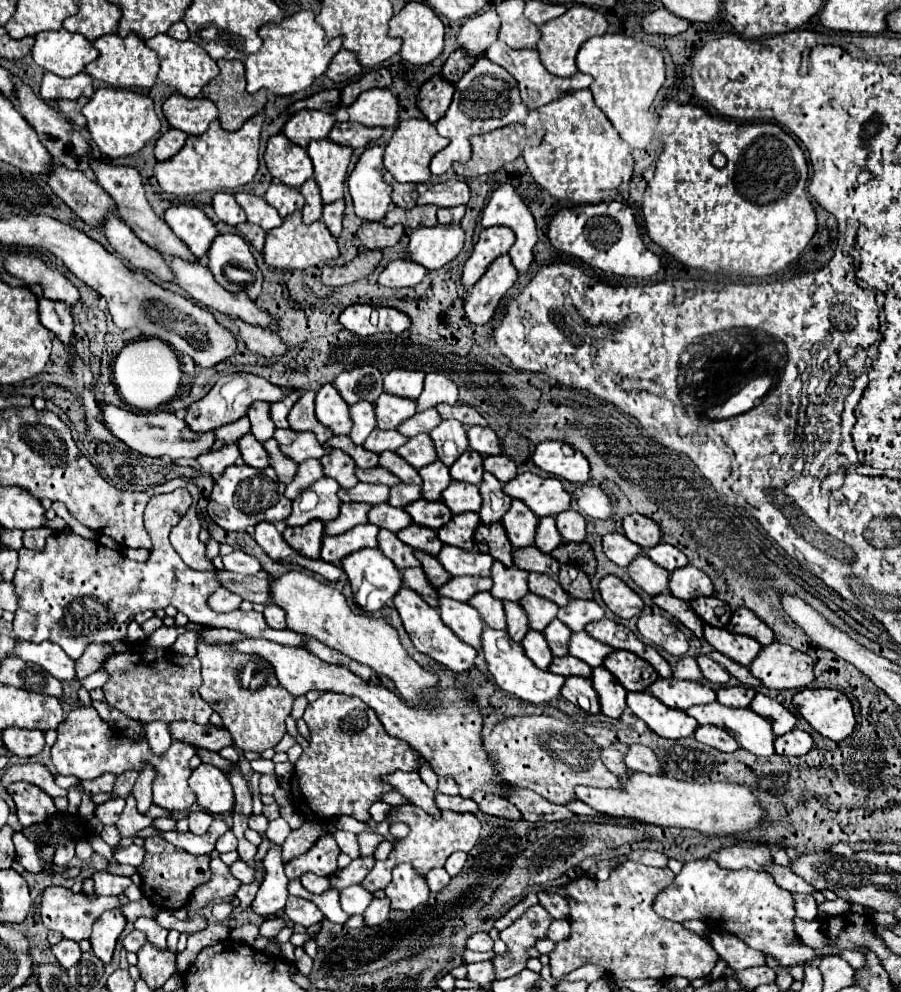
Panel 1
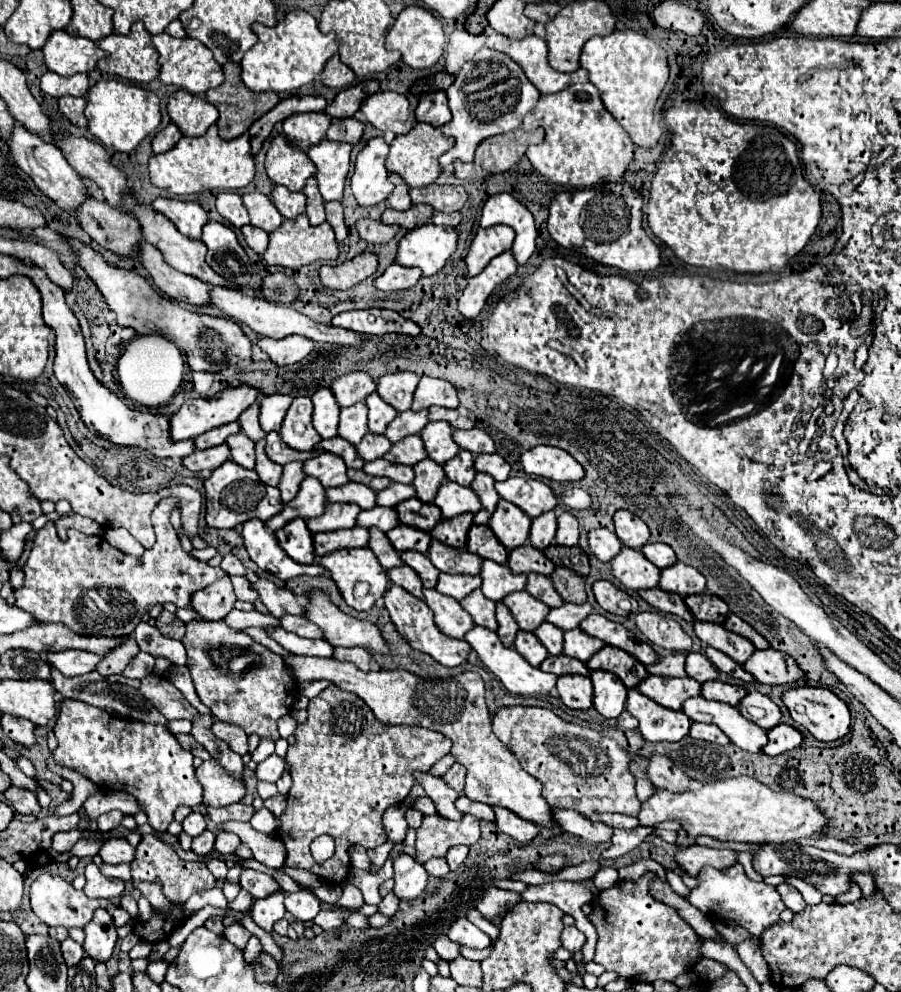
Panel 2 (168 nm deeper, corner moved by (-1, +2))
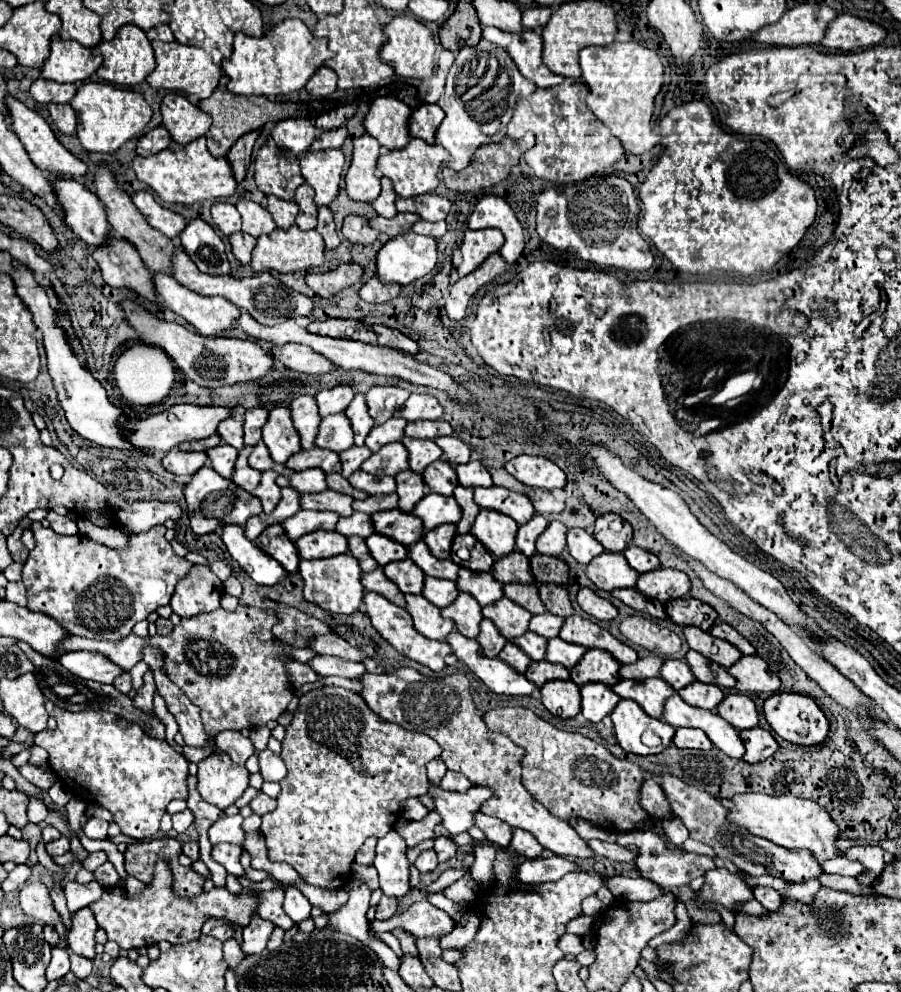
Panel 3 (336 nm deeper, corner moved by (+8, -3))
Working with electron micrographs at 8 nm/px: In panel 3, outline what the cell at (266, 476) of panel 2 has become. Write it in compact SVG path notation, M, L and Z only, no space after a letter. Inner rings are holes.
M244 446L240 452L238 452L238 458L236 458L236 466L234 466L234 474L232 474L232 482L248 492L252 492L258 482L260 482L260 472L258 470L252 470L248 466L248 450L252 450L252 446Z

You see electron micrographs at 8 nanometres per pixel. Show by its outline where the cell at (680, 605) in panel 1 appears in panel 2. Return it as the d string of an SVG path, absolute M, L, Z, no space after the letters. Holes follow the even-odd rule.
M643 589L639 591L639 595L649 603L653 605L657 611L667 611L667 613L673 613L681 619L685 619L687 623L693 623L695 617L691 615L689 607L685 605L685 601L677 595L677 593L669 593L669 591L663 591L663 589Z

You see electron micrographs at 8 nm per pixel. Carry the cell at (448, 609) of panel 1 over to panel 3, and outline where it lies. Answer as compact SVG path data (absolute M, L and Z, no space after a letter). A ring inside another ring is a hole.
M406 594L406 612L412 618L414 628L430 638L430 640L444 640L448 636L448 632L454 630L454 622L446 620L440 616L440 610L430 604L424 596L414 596L414 594Z

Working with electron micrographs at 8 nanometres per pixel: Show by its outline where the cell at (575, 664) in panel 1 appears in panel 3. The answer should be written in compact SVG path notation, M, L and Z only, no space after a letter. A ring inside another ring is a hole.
M540 660L540 662L532 662L524 676L532 684L536 684L540 688L540 686L544 686L550 680L568 680L570 672L564 666L560 666L560 664L550 664L546 660Z

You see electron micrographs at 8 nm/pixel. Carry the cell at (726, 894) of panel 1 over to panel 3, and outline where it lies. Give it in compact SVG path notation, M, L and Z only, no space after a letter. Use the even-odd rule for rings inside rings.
M714 868L706 874L706 884L700 890L700 898L734 910L736 904L752 898L752 890L726 868Z

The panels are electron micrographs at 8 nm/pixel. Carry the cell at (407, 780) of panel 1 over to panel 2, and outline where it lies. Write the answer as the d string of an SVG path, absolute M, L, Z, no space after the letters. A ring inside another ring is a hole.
M417 771L415 773L415 781L425 789L427 797L433 801L433 805L435 805L435 809L437 809L439 815L443 815L447 819L455 819L455 821L461 819L461 811L457 811L455 805L453 805L453 799L459 793L455 793L453 789L449 789L443 779L433 777L431 773L419 773Z

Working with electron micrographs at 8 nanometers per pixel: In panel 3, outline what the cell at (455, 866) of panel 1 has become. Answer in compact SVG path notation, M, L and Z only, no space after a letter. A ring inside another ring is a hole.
M438 836L438 838L434 838L434 850L438 854L438 860L446 862L446 860L450 860L450 858L456 856L458 846L448 836Z

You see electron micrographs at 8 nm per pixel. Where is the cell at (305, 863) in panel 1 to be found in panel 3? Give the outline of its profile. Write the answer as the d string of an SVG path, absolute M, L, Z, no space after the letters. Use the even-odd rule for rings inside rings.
M322 686L322 688L316 688L316 690L310 690L306 694L300 696L300 704L294 712L294 720L290 726L286 726L286 736L282 740L282 758L288 766L288 776L280 782L282 786L282 792L278 794L278 806L274 812L262 816L262 826L260 826L260 832L266 840L266 848L268 848L268 858L272 862L286 862L290 864L298 874L300 878L310 884L310 886L318 886L318 888L328 888L328 890L340 890L344 888L350 878L352 878L352 862L354 862L354 854L356 850L364 844L364 840L368 836L376 836L376 838L382 838L384 834L388 834L396 820L398 820L398 814L400 814L400 804L410 798L410 796L424 796L428 794L428 788L430 788L430 782L426 778L426 764L434 758L440 756L440 748L438 744L430 738L430 736L424 736L424 734L418 734L418 732L408 732L392 722L386 722L382 718L378 718L370 708L368 704L364 702L364 698L352 690L346 690L346 688L336 688L336 686Z

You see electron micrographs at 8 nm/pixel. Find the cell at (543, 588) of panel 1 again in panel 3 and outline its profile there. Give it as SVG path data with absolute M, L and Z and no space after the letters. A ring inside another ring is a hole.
M504 584L504 596L520 604L532 614L544 614L546 608L542 600L538 598L538 586L536 584Z

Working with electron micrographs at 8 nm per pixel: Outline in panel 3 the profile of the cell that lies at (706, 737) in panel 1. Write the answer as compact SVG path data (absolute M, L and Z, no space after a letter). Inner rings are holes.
M678 728L672 742L676 748L688 748L688 750L710 750L710 748L714 748L712 742L708 740L708 736L696 728Z

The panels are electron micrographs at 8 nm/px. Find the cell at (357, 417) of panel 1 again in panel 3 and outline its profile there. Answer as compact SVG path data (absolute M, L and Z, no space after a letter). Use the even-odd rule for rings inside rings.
M344 414L322 418L314 444L332 452L348 450L352 446L352 426L348 426L348 418L344 418Z

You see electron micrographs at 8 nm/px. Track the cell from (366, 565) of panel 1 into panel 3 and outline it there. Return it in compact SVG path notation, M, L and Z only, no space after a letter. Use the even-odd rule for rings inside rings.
M350 554L332 556L326 560L300 560L300 576L304 580L304 598L334 614L352 614L358 610L364 598L364 586L360 586L360 566Z

